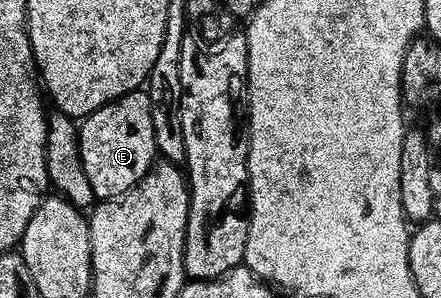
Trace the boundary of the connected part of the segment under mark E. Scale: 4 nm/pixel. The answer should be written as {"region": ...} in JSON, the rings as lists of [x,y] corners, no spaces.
{"region":[[[138,89],[127,93],[84,116],[79,123],[79,138],[83,173],[87,173],[87,181],[91,181],[91,189],[98,200],[113,199],[127,189],[131,189],[149,172],[149,168],[153,166],[159,155],[155,141],[155,125],[151,121],[151,101],[148,90]]]}

